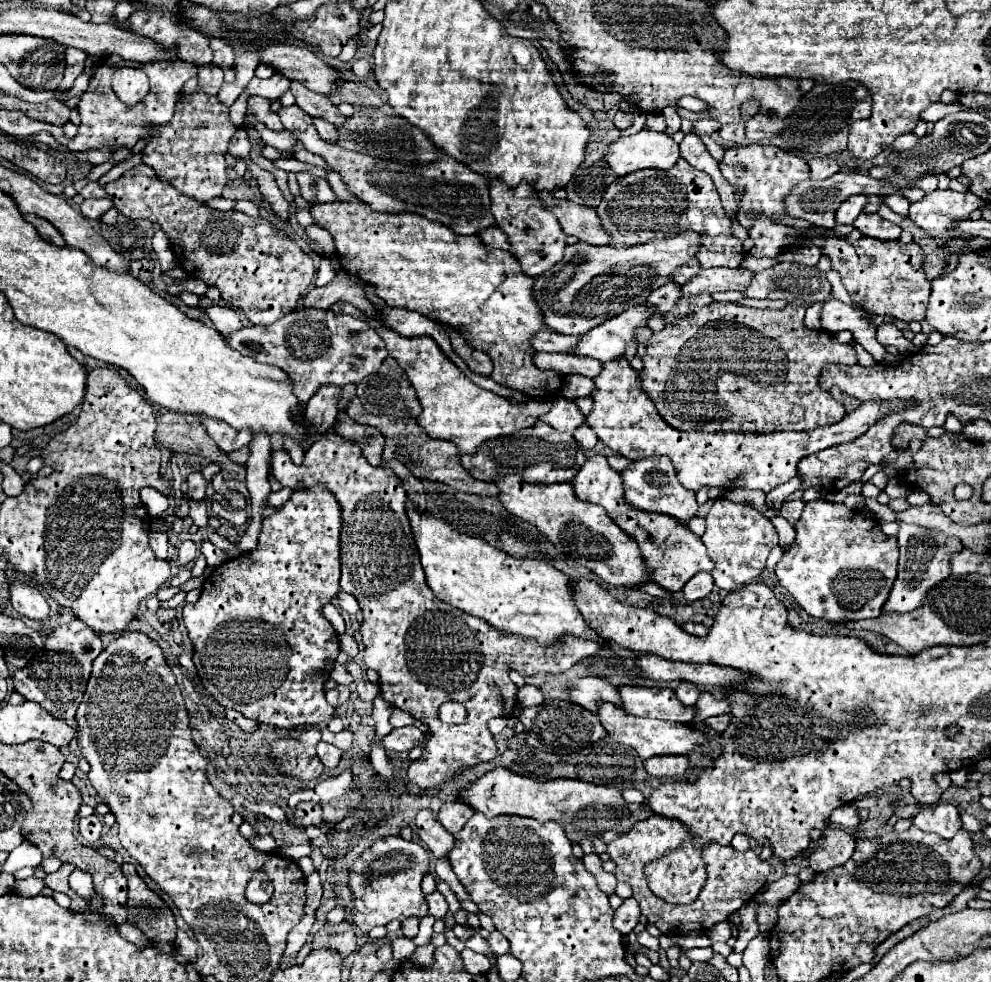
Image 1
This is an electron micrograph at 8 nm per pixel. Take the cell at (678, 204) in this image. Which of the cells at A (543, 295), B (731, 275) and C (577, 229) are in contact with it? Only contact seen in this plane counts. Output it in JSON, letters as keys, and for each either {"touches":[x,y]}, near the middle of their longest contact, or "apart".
{"A":{"touches":[664,237]},"B":{"touches":[721,266]},"C":{"touches":[603,225]}}

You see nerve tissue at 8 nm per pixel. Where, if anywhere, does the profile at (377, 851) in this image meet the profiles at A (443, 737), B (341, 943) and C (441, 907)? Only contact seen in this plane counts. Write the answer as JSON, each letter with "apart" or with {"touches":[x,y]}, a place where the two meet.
{"A":"apart","B":{"touches":[355,924]},"C":{"touches":[427,904]}}

